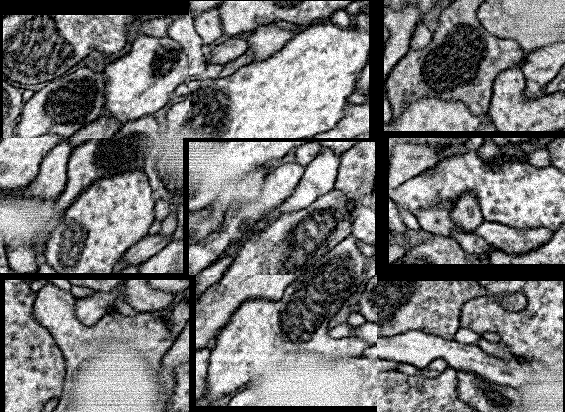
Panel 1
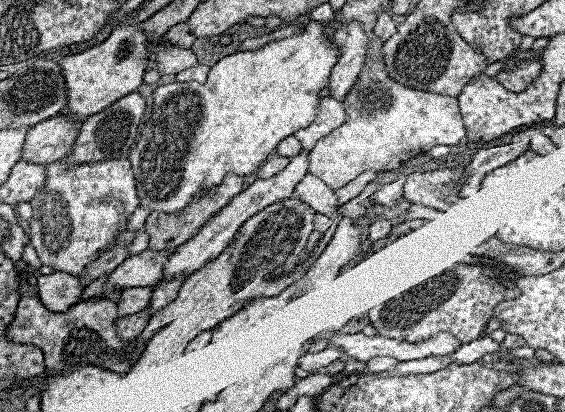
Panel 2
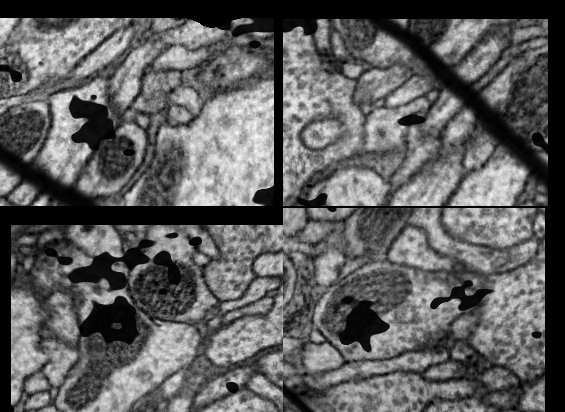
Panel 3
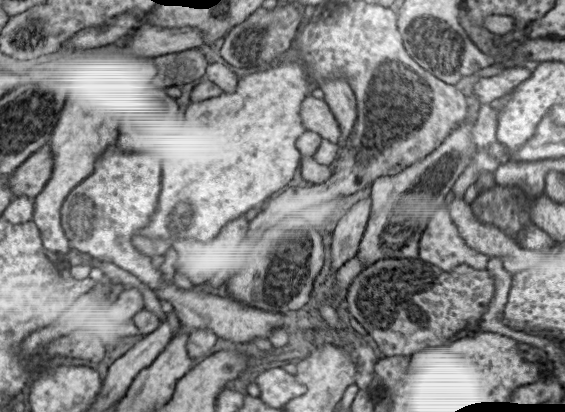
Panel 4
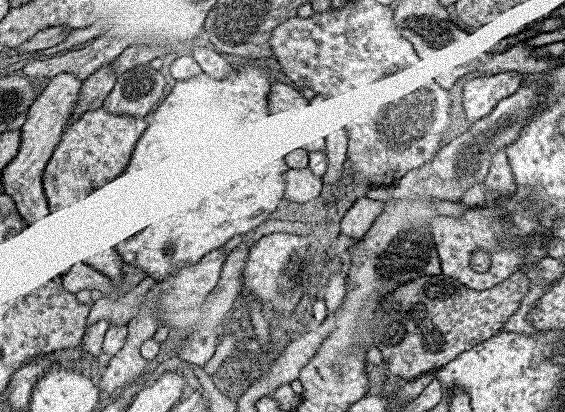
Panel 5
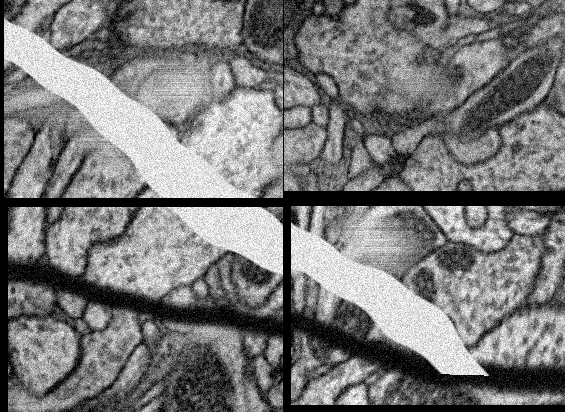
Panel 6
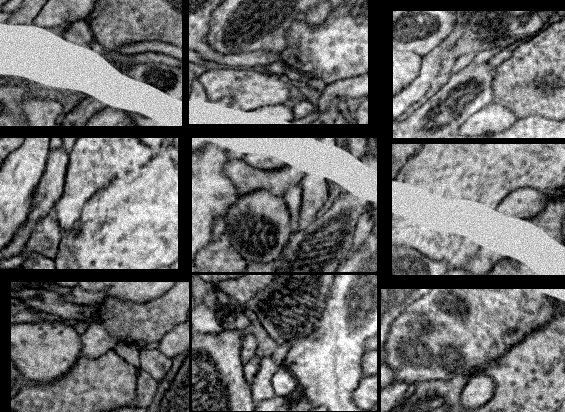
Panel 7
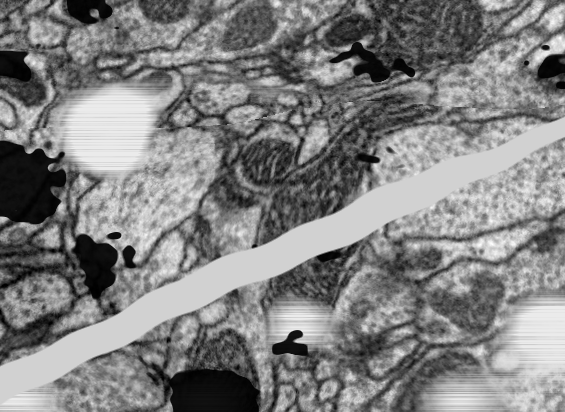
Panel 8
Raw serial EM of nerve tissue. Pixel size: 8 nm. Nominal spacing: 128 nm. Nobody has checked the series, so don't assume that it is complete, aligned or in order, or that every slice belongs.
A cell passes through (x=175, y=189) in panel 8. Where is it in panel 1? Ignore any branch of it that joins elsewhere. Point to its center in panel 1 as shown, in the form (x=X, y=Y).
(x=206, y=131)

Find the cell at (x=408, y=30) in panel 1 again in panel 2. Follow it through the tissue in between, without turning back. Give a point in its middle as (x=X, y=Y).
(x=353, y=42)

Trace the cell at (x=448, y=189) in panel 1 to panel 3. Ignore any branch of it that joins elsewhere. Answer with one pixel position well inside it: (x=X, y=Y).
(x=501, y=216)

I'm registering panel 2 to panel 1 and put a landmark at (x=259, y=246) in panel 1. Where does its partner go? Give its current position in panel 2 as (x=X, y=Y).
(x=239, y=236)

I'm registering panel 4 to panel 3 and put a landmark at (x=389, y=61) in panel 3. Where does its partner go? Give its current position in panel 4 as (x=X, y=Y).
(x=120, y=265)

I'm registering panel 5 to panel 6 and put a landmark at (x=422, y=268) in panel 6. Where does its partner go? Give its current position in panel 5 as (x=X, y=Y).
(x=419, y=296)

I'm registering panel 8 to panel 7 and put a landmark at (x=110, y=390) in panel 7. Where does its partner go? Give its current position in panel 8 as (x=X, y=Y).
(x=123, y=387)

